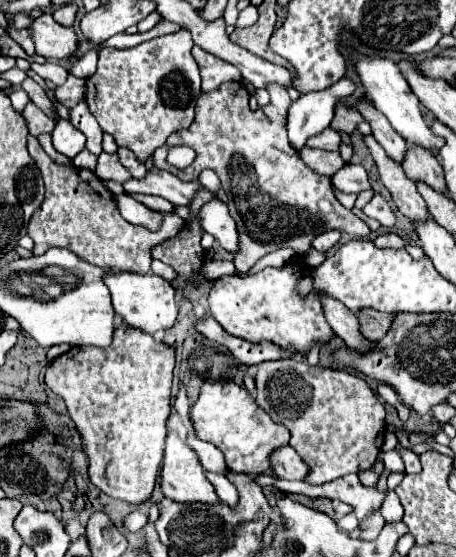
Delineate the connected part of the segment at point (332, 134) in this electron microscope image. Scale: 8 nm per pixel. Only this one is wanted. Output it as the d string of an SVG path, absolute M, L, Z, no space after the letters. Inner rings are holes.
M326 128L320 134L308 138L306 142L312 148L322 148L322 150L338 150L340 146L340 134L334 128Z

